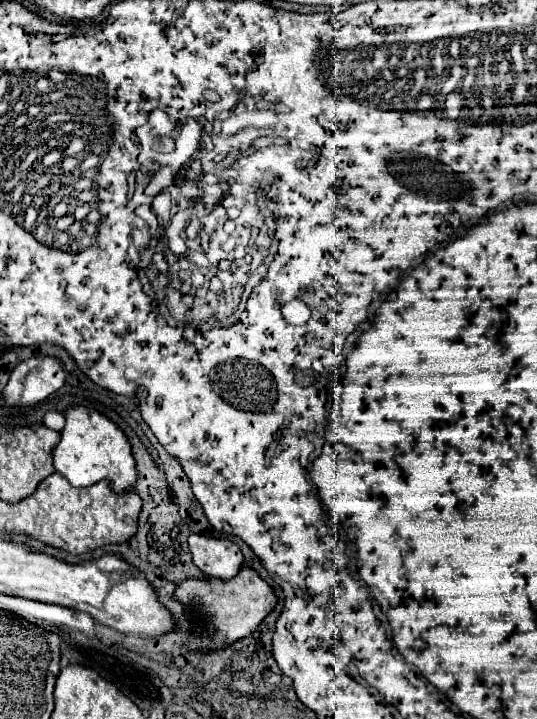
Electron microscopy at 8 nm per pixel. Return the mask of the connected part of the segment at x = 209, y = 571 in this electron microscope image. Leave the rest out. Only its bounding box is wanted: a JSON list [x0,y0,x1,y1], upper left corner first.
[188,534,242,580]

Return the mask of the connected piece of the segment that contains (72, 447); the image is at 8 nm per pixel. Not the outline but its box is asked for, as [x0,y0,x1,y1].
[54,406,138,494]

